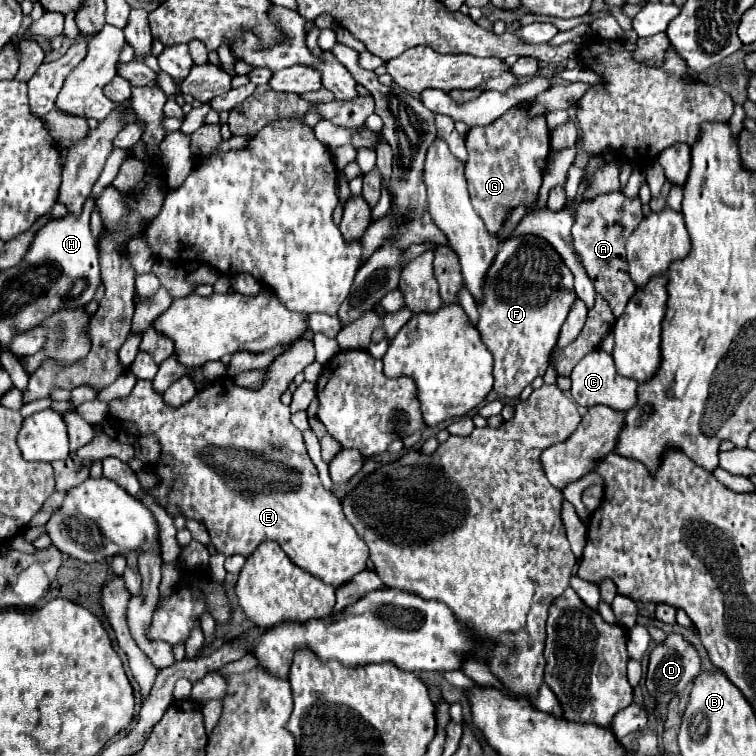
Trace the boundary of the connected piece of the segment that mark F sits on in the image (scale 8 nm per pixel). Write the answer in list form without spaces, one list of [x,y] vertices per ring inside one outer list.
[[[512,237],[512,241],[502,241],[498,255],[494,257],[482,287],[482,301],[476,303],[478,307],[478,325],[476,329],[482,335],[484,345],[494,355],[494,391],[502,397],[518,397],[526,385],[534,381],[534,377],[544,375],[548,369],[548,355],[558,341],[560,327],[568,317],[570,305],[576,299],[572,273],[556,257],[556,249],[548,245],[548,241],[540,241],[540,237]]]

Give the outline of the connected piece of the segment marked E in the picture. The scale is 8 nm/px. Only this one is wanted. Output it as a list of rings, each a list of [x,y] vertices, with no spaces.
[[[298,339],[270,363],[258,389],[240,387],[232,381],[232,377],[224,377],[206,387],[212,389],[212,395],[206,395],[204,389],[192,401],[180,407],[168,405],[164,395],[152,389],[152,381],[138,379],[128,397],[108,403],[108,417],[118,417],[118,423],[136,425],[140,435],[156,435],[158,443],[162,445],[162,453],[154,463],[154,477],[158,481],[154,487],[144,491],[152,495],[170,517],[184,515],[184,519],[196,519],[204,523],[218,553],[226,557],[250,557],[262,541],[276,541],[300,569],[320,577],[324,583],[338,587],[352,579],[358,571],[366,569],[368,547],[364,541],[360,541],[356,529],[352,529],[350,521],[344,517],[340,499],[322,487],[318,471],[308,457],[302,431],[298,431],[290,421],[290,407],[280,401],[280,395],[288,389],[294,375],[314,359],[314,341]]]

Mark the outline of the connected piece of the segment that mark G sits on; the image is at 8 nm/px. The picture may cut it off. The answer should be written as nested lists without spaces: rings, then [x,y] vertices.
[[[526,111],[520,115],[502,115],[492,121],[486,131],[470,131],[466,135],[468,163],[466,181],[476,213],[482,217],[490,233],[498,233],[508,209],[520,203],[534,203],[538,189],[542,185],[540,159],[548,157],[550,137],[548,137],[546,117],[528,117]]]

